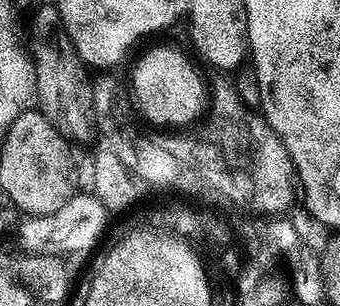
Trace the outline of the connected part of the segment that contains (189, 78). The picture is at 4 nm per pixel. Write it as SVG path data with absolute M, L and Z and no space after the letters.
M155 46L137 59L139 70L135 74L135 86L141 102L142 120L143 116L147 116L147 124L153 126L156 124L181 126L191 123L195 117L199 115L199 118L202 115L207 90L206 87L204 90L200 80L195 78L194 72L191 71L193 64L183 51L173 46Z

